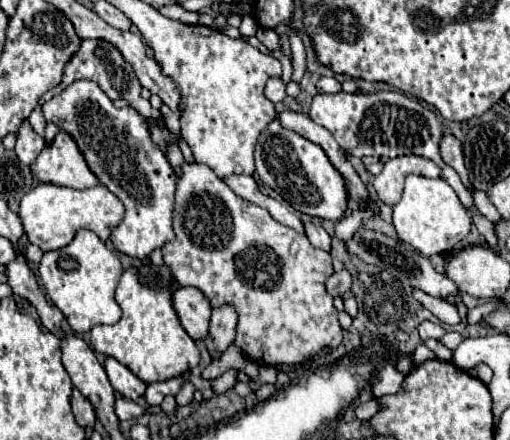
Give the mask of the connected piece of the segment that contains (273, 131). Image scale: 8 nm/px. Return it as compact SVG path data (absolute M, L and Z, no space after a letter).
M273 119L259 135L255 147L255 167L261 181L275 189L295 211L319 219L339 221L349 209L347 183L343 175L331 165L325 151L295 131L283 129L277 119Z

